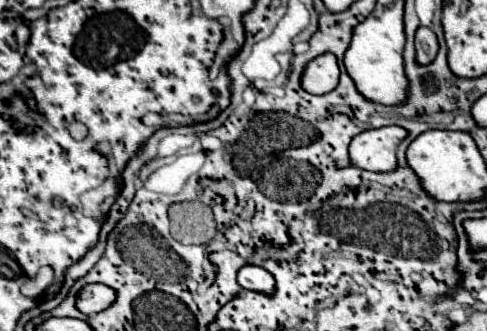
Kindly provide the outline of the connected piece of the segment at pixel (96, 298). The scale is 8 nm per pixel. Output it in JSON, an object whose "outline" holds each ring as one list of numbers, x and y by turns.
{"outline":[[86,284,76,296,76,308,84,314,106,310,116,300,116,292,104,284]]}

